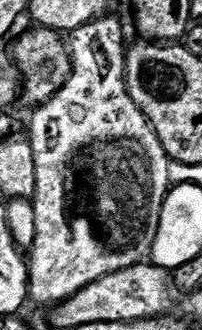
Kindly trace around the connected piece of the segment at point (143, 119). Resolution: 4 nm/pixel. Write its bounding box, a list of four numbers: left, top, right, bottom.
[28,17,173,308]

